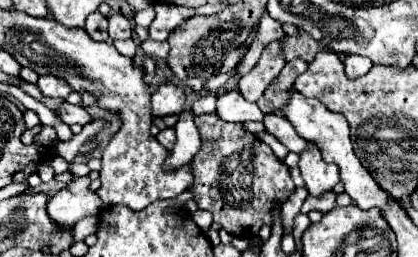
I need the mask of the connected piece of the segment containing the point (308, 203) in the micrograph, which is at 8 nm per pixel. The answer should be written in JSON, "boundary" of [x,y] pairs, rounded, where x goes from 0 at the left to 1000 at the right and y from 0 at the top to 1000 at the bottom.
{"boundary":[[[780,747],[775,763],[737,763],[727,778],[727,802],[722,802],[722,825],[737,833],[742,817],[766,817],[766,825],[785,825],[804,802],[804,755],[799,747]]]}

